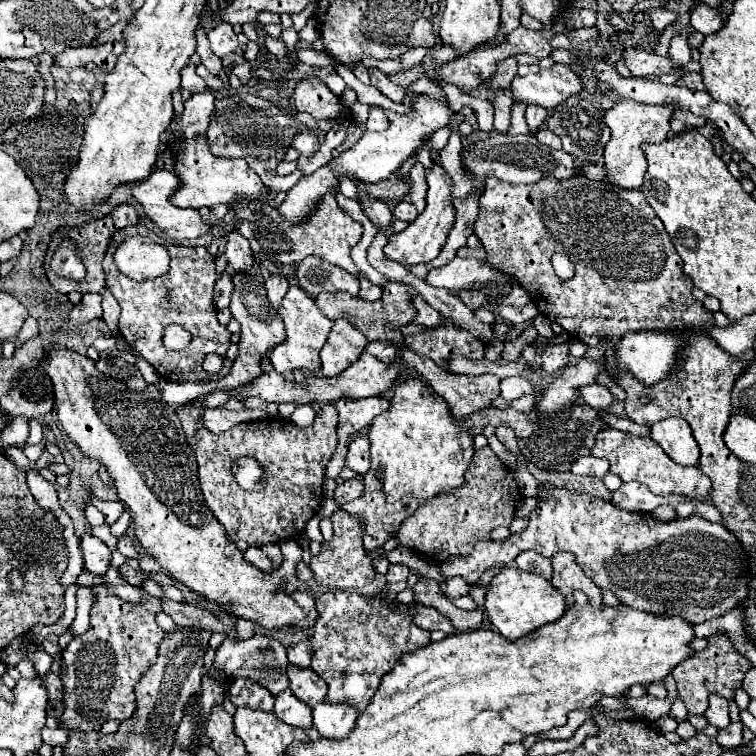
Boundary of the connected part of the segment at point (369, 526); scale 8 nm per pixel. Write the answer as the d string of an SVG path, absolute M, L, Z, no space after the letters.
M408 377L396 385L394 397L390 399L390 409L374 417L368 429L368 439L372 467L364 475L362 497L358 497L352 503L340 505L340 509L344 513L350 513L350 517L356 517L364 525L366 549L374 551L376 547L384 545L390 537L396 537L400 525L422 505L422 501L462 485L464 471L468 469L470 459L474 455L474 437L468 429L458 427L454 423L454 419L450 417L448 403L440 395L436 395L430 389L430 385L426 385L420 377Z

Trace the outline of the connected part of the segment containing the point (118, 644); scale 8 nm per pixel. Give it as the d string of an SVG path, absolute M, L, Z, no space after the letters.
M104 585L94 587L94 593L96 593L96 601L90 611L90 629L84 635L74 637L62 653L64 665L62 665L60 679L64 685L64 697L62 697L64 711L58 721L60 721L60 729L80 731L80 733L98 731L100 725L106 723L108 719L126 721L132 717L136 709L134 685L148 671L148 667L154 665L156 655L158 655L158 645L164 637L164 629L160 629L154 621L154 615L160 611L160 601L156 597L144 593L146 601L132 605L116 597L114 593L110 593Z

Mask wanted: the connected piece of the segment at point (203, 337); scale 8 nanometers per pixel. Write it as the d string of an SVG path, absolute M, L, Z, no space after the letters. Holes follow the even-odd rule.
M166 243L166 249L170 253L170 269L156 279L150 281L132 281L130 277L124 277L118 269L112 269L112 273L106 277L106 285L112 289L122 313L118 331L126 339L132 349L136 349L154 369L156 373L166 381L210 381L220 375L212 375L202 369L204 357L208 353L222 355L230 347L230 333L224 325L216 319L216 309L212 303L214 293L214 281L218 279L214 257L206 251L206 247L178 247ZM176 323L182 325L190 335L190 347L182 351L166 349L162 343L162 331L166 325Z

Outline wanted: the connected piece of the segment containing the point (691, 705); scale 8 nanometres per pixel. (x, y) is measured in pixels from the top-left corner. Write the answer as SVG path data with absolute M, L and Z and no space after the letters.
M716 633L716 635L708 637L706 641L708 641L708 645L704 651L692 653L688 659L684 659L680 665L676 665L676 669L672 671L676 685L678 685L678 697L682 697L682 701L686 703L688 713L694 713L694 715L704 715L704 711L708 709L708 697L712 693L718 693L726 699L734 699L734 693L736 693L736 689L740 689L740 685L746 677L746 671L752 667L750 661L734 649L732 641L726 633Z

